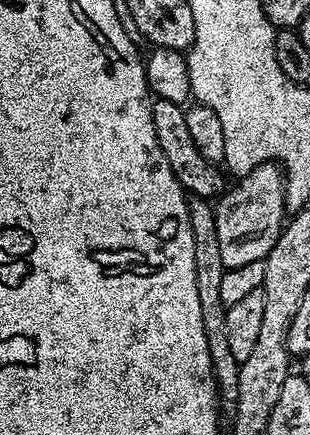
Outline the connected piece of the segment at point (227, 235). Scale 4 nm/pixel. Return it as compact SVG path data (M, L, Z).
M257 167L234 183L218 197L219 204L214 205L221 262L226 269L266 260L285 223L285 180L278 167Z

